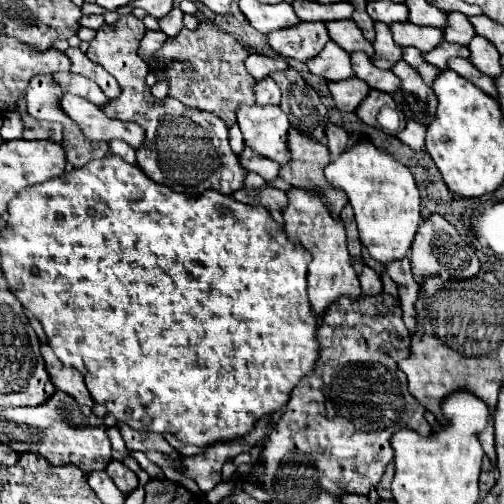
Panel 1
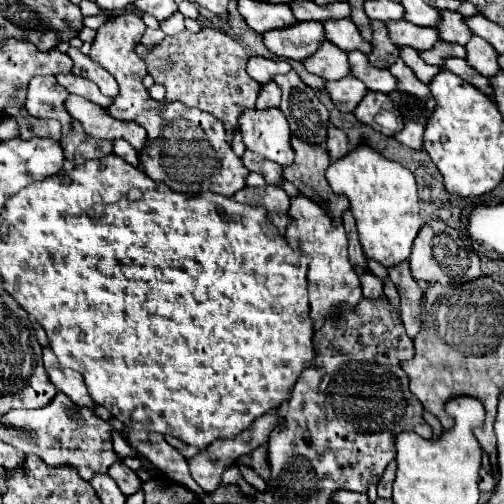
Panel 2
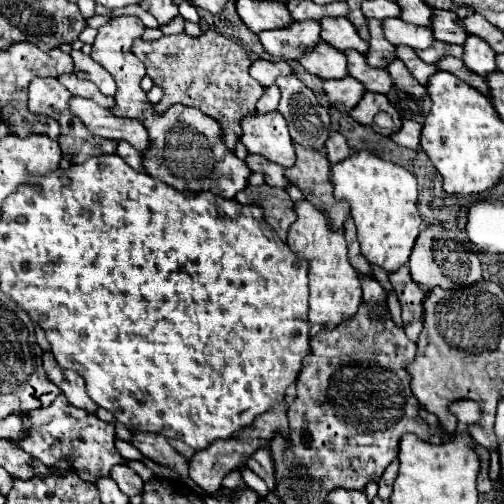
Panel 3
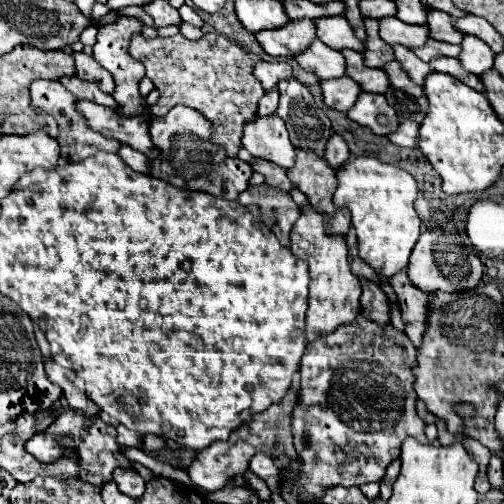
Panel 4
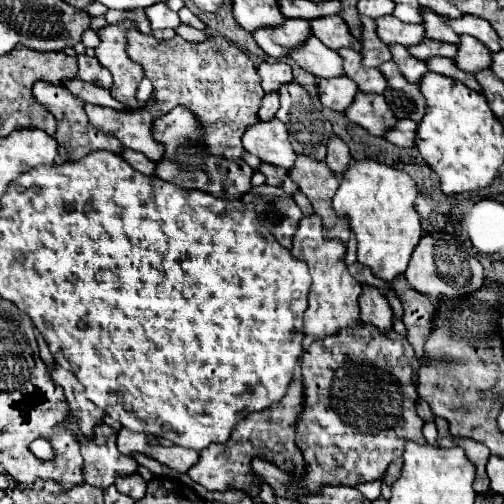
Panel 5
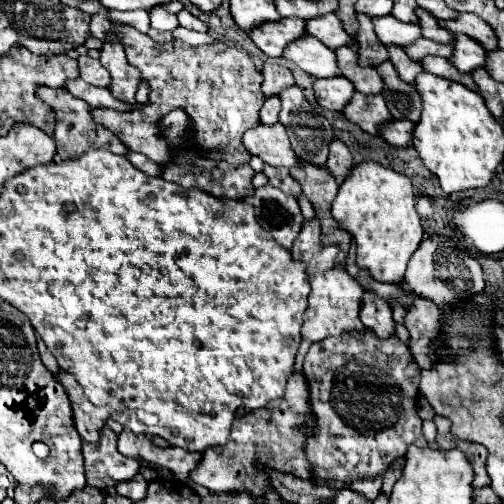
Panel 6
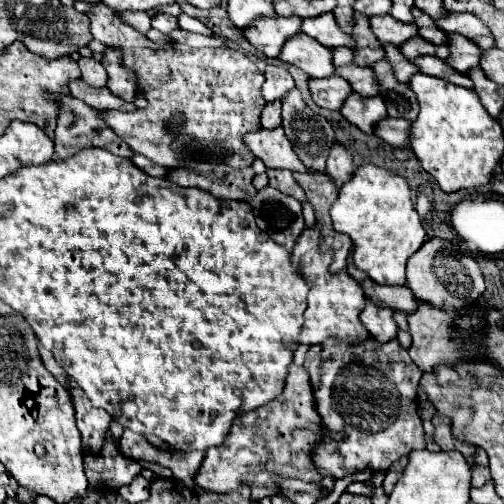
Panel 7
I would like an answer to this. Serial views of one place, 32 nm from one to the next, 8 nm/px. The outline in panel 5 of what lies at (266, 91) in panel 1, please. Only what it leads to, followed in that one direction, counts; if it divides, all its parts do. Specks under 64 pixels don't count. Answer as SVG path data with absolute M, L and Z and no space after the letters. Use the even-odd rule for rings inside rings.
M268 92L268 94L262 98L262 106L260 106L258 116L264 118L264 120L268 120L268 118L276 116L276 110L278 110L278 108L280 108L280 104L278 104L278 92Z

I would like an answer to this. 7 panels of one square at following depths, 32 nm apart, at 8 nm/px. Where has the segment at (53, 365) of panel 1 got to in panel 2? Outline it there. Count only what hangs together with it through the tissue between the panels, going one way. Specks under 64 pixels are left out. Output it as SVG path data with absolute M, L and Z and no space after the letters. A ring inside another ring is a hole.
M42 348L44 354L44 368L52 380L52 384L62 390L66 396L70 396L78 406L88 406L94 408L94 400L90 398L86 386L84 386L84 378L80 376L80 372L70 370L70 368L62 368L60 362L56 360L52 348Z

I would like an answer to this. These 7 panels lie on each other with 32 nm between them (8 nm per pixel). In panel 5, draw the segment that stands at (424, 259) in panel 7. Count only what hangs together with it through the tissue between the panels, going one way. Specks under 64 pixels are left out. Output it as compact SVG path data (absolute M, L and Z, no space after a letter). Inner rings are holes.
M438 232L434 234L424 234L420 238L420 244L416 244L412 252L412 260L406 270L406 278L410 286L430 298L440 298L440 296L464 296L474 290L478 290L484 282L482 276L482 264L478 262L476 256L464 252L454 238L444 238Z

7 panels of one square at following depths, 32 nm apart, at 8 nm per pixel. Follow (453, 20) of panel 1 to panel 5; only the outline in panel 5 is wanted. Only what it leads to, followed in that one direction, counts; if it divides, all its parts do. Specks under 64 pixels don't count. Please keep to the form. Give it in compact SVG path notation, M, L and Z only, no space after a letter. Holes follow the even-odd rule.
M428 8L422 10L424 14L424 28L426 28L426 38L432 40L440 40L440 42L448 42L448 44L458 44L460 36L456 32L452 32L452 28L448 28L448 18L440 16Z

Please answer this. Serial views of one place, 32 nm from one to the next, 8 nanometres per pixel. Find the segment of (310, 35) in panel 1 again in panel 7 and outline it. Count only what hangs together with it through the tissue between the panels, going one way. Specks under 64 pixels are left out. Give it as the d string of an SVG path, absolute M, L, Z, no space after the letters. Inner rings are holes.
M298 16L260 18L250 28L244 30L244 36L250 40L252 46L256 46L268 58L276 58L286 40L300 32L300 24L302 20Z

